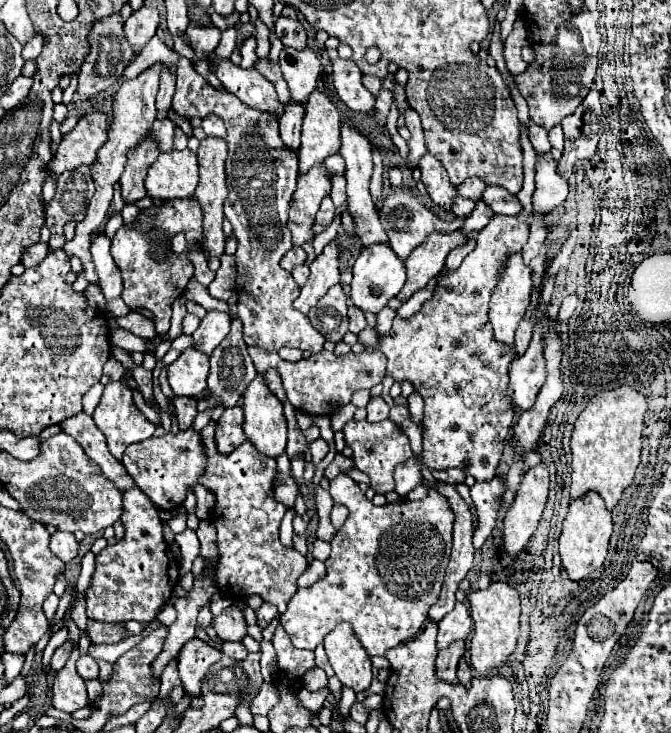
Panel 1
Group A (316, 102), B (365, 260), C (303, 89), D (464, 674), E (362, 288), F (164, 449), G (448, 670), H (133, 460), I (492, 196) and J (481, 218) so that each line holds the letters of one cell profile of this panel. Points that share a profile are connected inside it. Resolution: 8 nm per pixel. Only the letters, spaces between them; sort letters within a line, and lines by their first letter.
A
B E
C
D
F H
G
I
J

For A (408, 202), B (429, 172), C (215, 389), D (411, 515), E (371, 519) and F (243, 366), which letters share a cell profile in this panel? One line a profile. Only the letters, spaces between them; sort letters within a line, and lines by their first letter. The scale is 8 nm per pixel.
A
B
C F
D E

